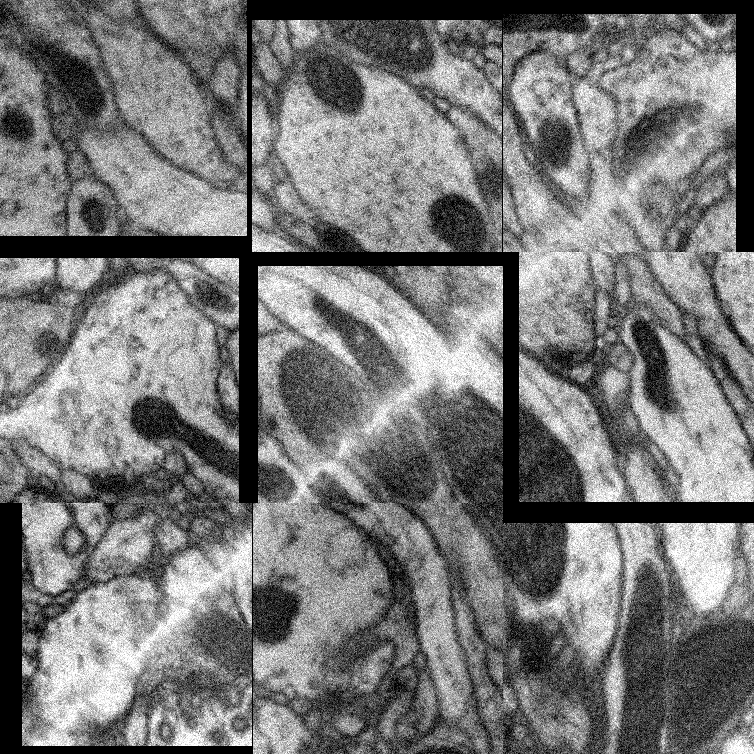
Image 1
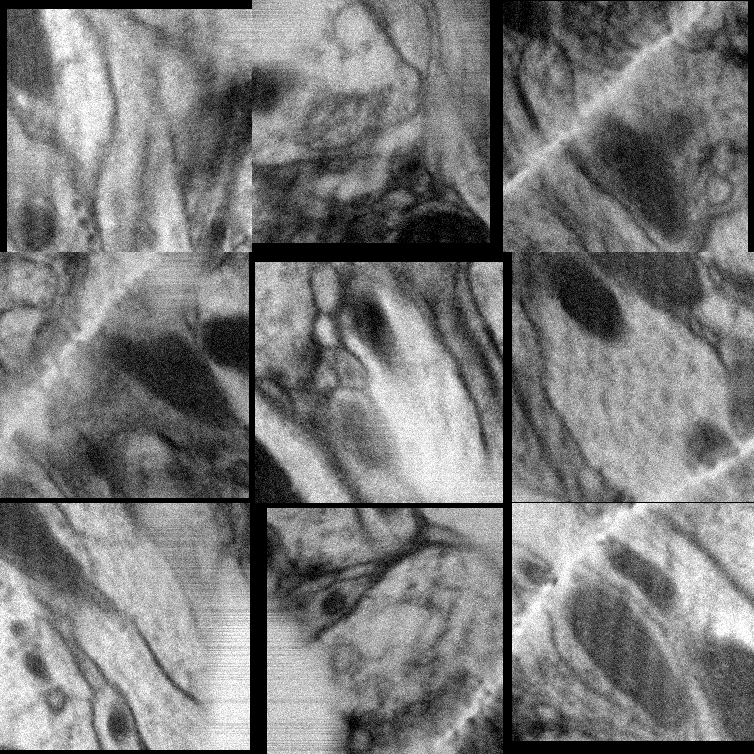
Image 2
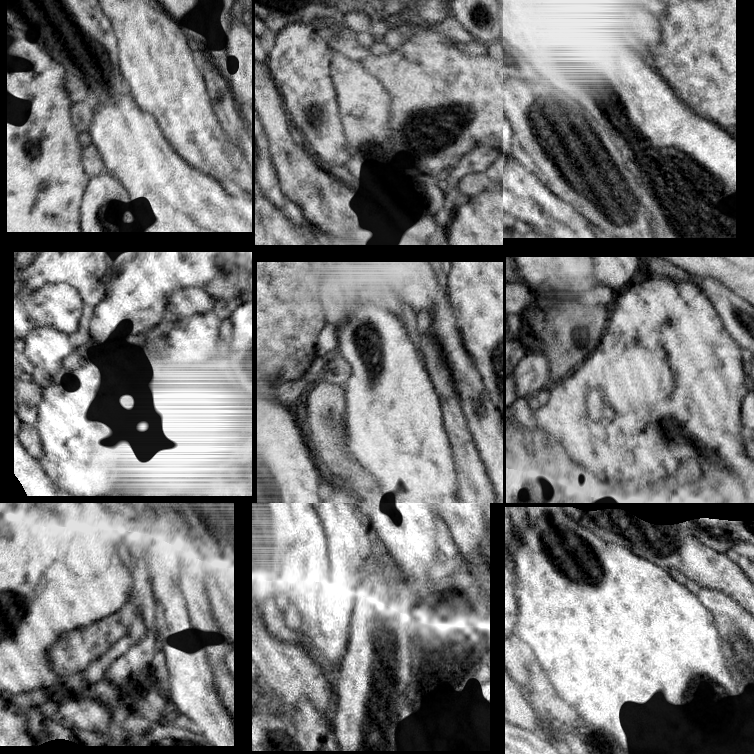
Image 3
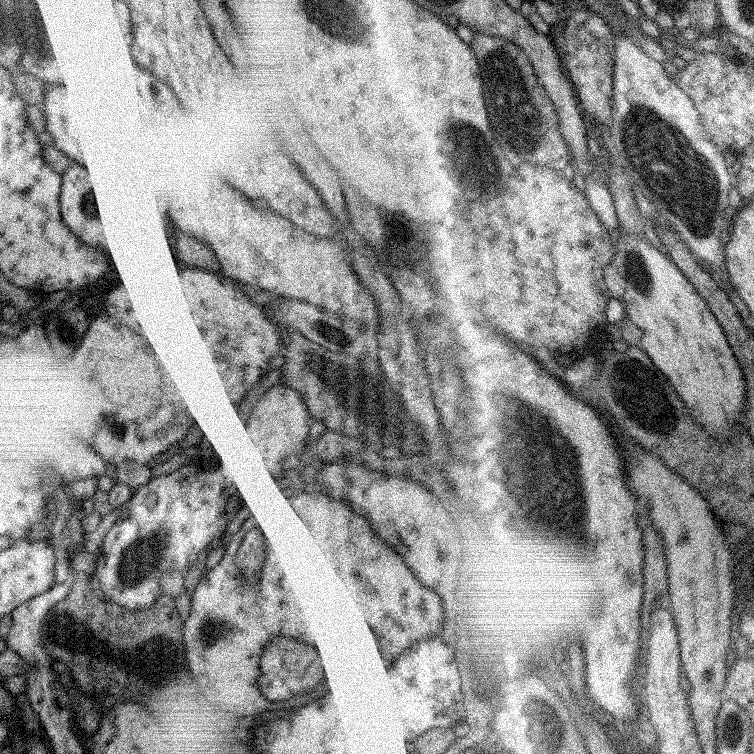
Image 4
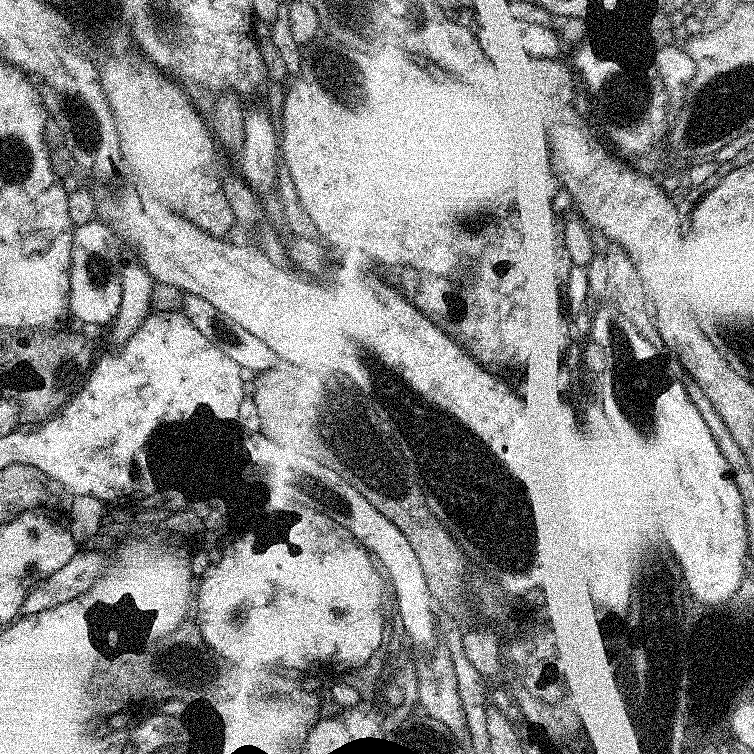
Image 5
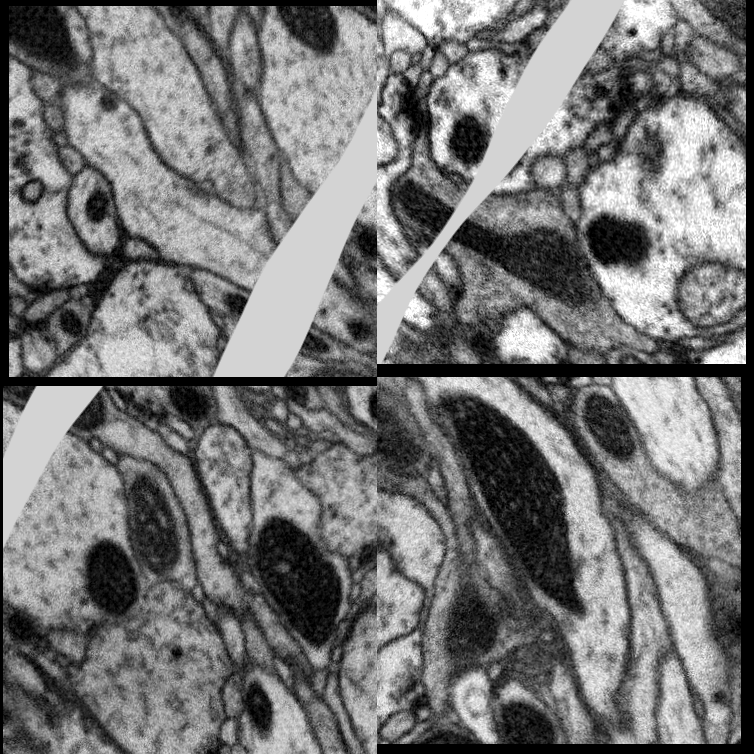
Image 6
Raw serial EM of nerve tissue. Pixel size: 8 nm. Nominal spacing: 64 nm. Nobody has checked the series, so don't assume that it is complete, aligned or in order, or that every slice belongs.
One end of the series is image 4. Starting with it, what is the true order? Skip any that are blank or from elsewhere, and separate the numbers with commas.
4, 6, 2, 3, 1, 5

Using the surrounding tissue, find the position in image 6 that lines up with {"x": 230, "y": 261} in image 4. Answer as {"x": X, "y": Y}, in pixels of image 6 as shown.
{"x": 164, "y": 245}

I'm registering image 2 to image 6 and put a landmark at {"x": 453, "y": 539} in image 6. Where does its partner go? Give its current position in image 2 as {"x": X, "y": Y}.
{"x": 438, "y": 25}

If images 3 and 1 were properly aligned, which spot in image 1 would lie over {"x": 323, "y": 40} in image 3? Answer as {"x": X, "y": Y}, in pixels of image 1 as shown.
{"x": 565, "y": 59}

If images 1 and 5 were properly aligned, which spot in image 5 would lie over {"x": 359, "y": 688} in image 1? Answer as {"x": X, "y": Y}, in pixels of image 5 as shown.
{"x": 353, "y": 660}

